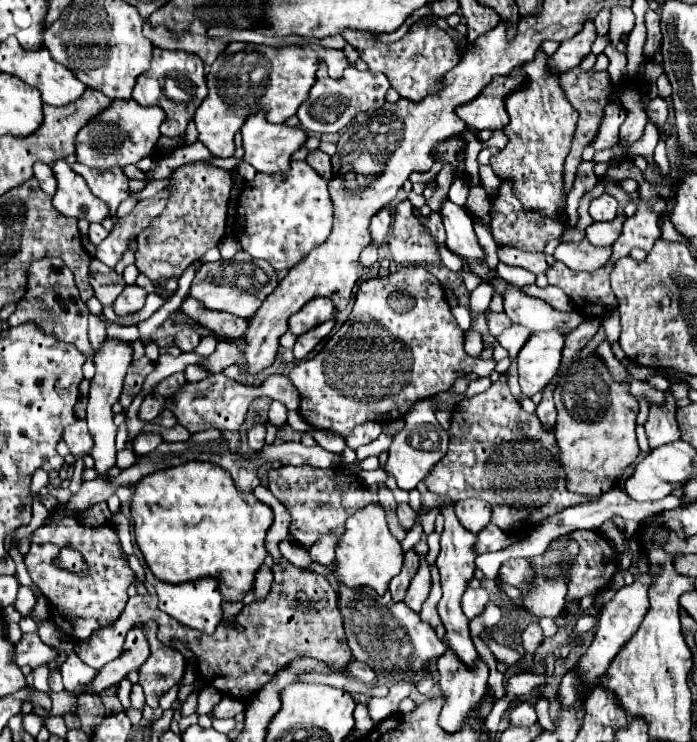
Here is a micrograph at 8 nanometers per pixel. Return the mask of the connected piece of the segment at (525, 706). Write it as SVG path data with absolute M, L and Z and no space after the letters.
M522 702L510 714L510 724L512 726L528 726L528 724L534 724L534 722L536 722L536 710L530 702Z

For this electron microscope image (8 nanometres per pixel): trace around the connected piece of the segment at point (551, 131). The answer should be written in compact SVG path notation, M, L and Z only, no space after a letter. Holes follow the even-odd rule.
M542 50L536 52L534 60L524 62L520 68L526 74L526 80L520 88L516 88L516 92L506 96L510 124L504 126L502 132L508 136L508 144L490 158L490 164L500 178L514 180L514 194L520 198L526 210L538 210L544 216L556 218L558 212L566 208L562 200L562 164L570 150L578 112L564 98L564 92L558 84L558 74L552 70L550 74L546 72L548 56ZM522 188L526 192L532 188L532 194L522 192Z

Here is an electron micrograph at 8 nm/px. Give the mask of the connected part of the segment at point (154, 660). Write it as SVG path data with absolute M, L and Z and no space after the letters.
M150 622L144 626L144 634L150 642L150 658L140 666L140 686L144 688L146 704L158 708L158 700L166 694L184 674L184 656L158 642L156 630Z

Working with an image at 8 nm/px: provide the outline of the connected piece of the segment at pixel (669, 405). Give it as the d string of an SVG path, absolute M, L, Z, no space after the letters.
M670 382L670 388L664 392L666 400L664 404L652 404L650 406L650 414L648 414L648 422L646 422L646 434L648 434L648 442L650 448L658 448L664 446L668 442L674 442L680 438L680 430L676 424L676 398L672 396L672 386L676 382Z

